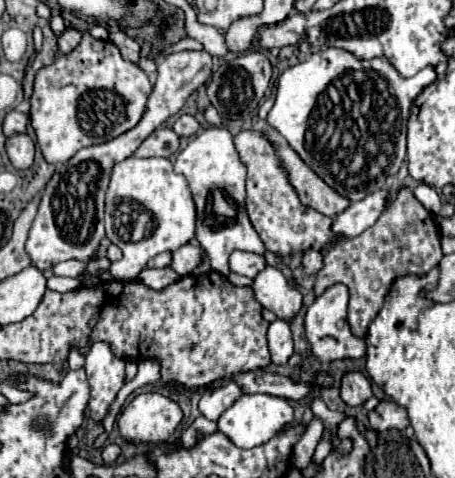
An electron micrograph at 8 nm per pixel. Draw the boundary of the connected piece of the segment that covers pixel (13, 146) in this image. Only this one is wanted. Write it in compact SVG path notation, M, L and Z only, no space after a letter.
M26 133L14 135L6 141L6 153L16 169L28 169L34 161L34 143Z

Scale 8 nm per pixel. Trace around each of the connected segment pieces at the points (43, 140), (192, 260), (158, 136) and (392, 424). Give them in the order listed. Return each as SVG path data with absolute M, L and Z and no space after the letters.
M84 33L80 45L72 53L58 55L52 65L38 71L34 81L30 123L36 131L36 141L42 149L44 159L48 163L66 163L80 149L106 143L134 129L142 119L142 115L146 113L146 103L152 89L154 89L154 83L150 81L150 77L136 63L122 59L114 43L98 41L90 37L90 33Z
M184 245L184 247L180 247L178 251L172 253L172 263L170 263L170 267L172 267L180 277L186 275L186 273L192 273L194 267L200 263L202 253L204 253L204 251L202 251L200 247Z
M160 127L138 147L134 157L170 157L178 151L178 147L180 137L172 129Z
M384 399L372 413L368 413L368 419L374 431L388 431L388 429L402 431L410 425L406 411L388 399Z

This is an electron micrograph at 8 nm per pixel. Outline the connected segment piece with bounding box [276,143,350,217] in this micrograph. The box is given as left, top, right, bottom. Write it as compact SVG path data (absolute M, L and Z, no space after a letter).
M276 143L276 151L282 161L282 167L286 169L288 177L290 177L290 183L294 185L294 189L304 205L308 205L328 217L340 215L350 205L350 199L346 199L344 195L338 195L338 191L334 191L330 185L326 185L326 181L318 179L318 175L314 175L314 171L310 171L310 167L306 167L306 163L300 159L300 155L290 145Z

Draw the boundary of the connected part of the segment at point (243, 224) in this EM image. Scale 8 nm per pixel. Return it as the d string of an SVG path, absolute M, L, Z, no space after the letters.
M210 127L204 129L200 135L192 137L188 147L178 153L174 161L174 171L182 173L190 183L198 211L196 239L208 253L214 271L218 271L220 275L230 275L228 259L230 253L236 249L252 251L262 257L266 255L266 247L254 231L244 207L246 165L238 159L238 151L226 127Z

